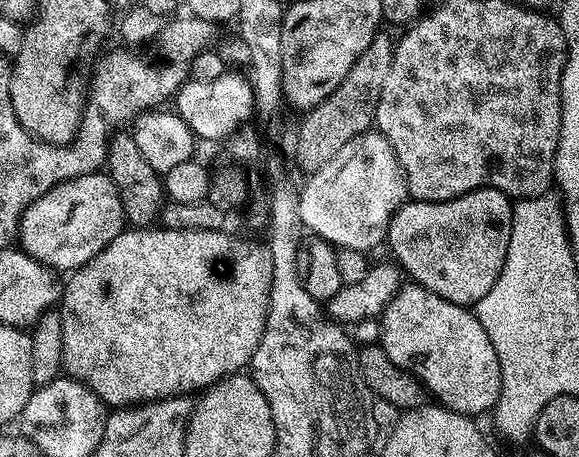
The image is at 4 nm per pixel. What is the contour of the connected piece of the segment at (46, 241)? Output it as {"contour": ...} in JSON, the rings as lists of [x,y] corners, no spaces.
{"contour":[[[107,173],[83,175],[60,183],[29,205],[20,219],[18,243],[42,265],[57,273],[71,273],[102,253],[125,227],[122,197],[112,178]]]}

